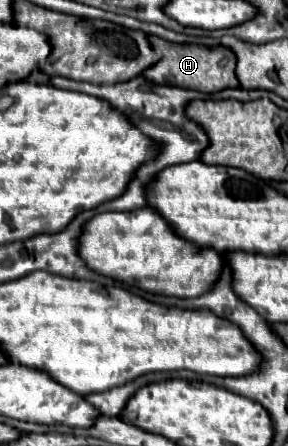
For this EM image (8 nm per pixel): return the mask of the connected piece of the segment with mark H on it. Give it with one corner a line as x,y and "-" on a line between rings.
153,37
153,45
159,45
161,51
161,61
155,63
153,67
145,69
141,75
157,85
177,85
177,87
187,87
203,93
215,93
225,87
237,87
237,77
233,73
235,67
235,57
231,49
227,47
203,47
203,45
175,45
175,43
165,43
157,37

